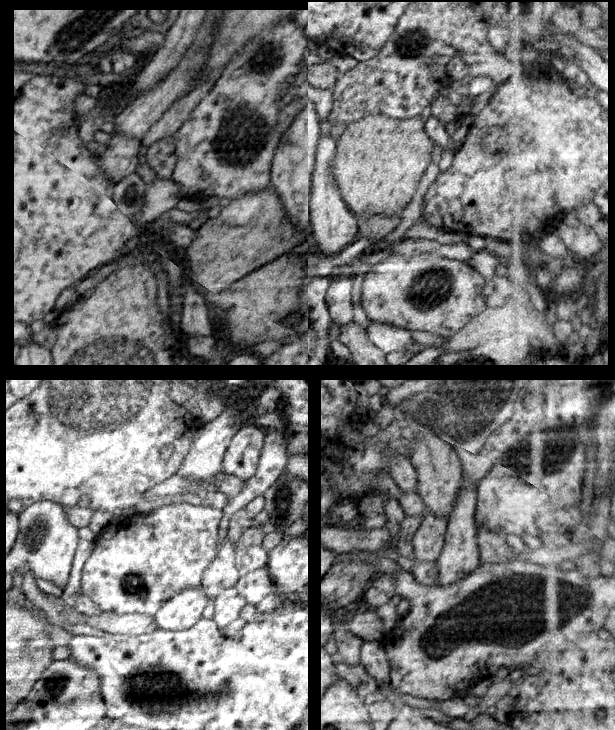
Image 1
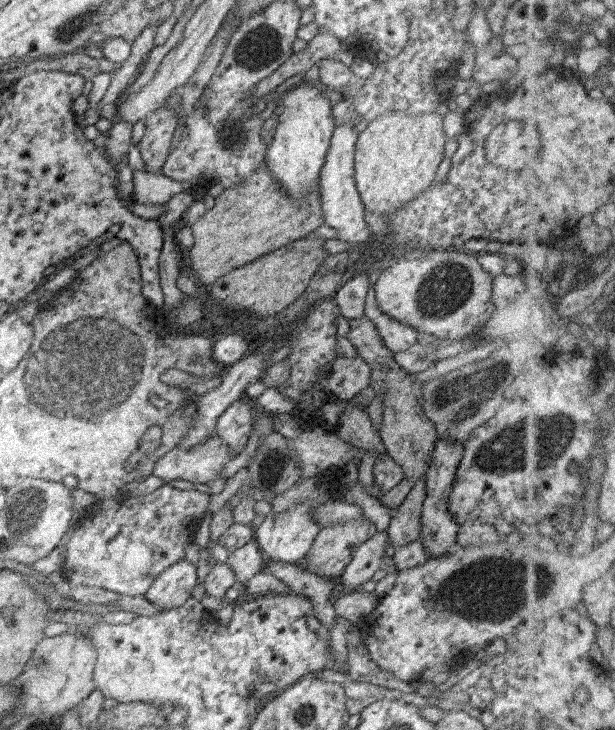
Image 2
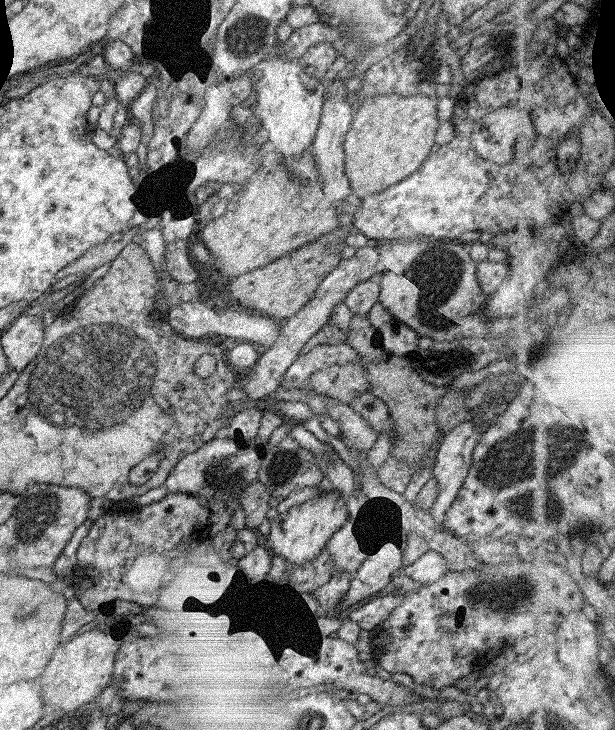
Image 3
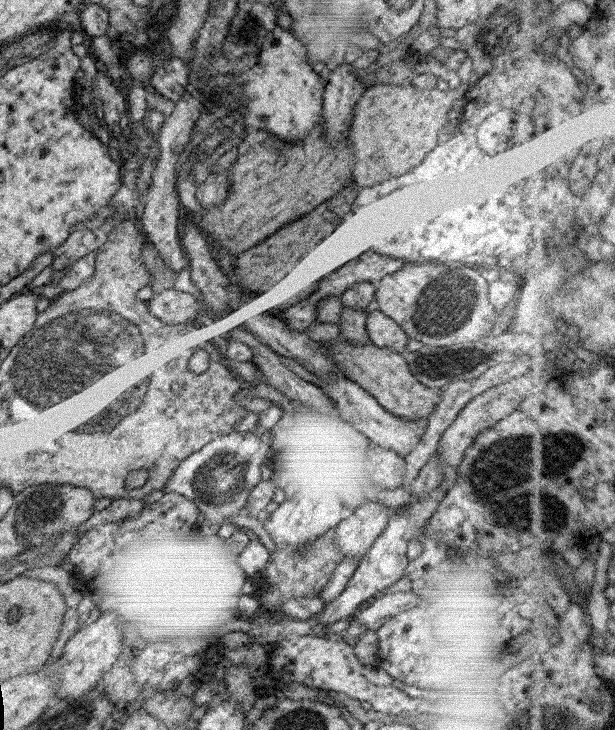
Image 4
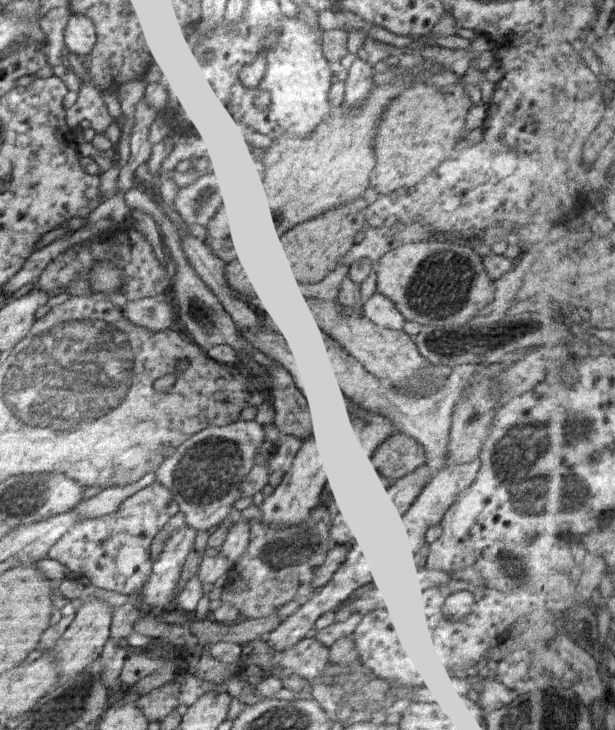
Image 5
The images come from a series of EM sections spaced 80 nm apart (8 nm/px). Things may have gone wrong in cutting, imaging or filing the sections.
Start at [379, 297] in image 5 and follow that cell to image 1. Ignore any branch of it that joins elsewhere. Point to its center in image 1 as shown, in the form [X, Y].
[389, 338]

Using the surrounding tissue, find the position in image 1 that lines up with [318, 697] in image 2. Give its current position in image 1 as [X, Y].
[339, 717]

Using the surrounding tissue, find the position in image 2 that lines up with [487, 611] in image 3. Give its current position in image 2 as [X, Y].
[478, 602]

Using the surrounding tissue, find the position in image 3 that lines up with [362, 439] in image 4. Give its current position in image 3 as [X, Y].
[368, 443]

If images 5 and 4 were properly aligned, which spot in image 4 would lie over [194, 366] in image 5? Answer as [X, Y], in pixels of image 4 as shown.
[210, 367]

